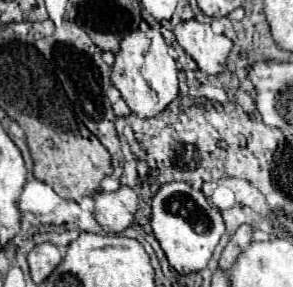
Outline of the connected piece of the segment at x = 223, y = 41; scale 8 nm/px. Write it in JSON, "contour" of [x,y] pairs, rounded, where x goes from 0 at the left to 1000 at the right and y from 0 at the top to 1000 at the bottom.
{"contour":[[[679,70],[618,77],[590,111],[611,160],[672,216],[686,251],[754,258],[768,244],[775,195],[795,167],[795,146],[775,125],[741,125],[713,84]]]}

